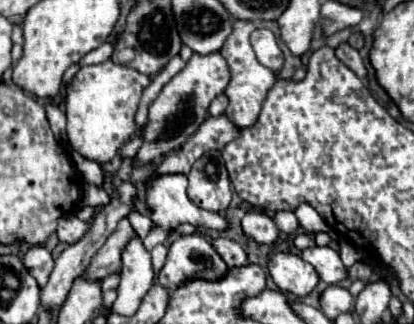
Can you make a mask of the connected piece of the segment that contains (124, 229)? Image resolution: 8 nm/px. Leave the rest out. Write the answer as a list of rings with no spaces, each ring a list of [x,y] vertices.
[[[123,218],[123,222],[119,222],[117,226],[117,232],[113,232],[111,238],[107,238],[105,246],[91,260],[89,268],[85,270],[85,276],[95,280],[95,278],[105,278],[109,274],[119,274],[121,272],[121,252],[133,236],[135,236],[133,226],[129,224],[127,218]]]

